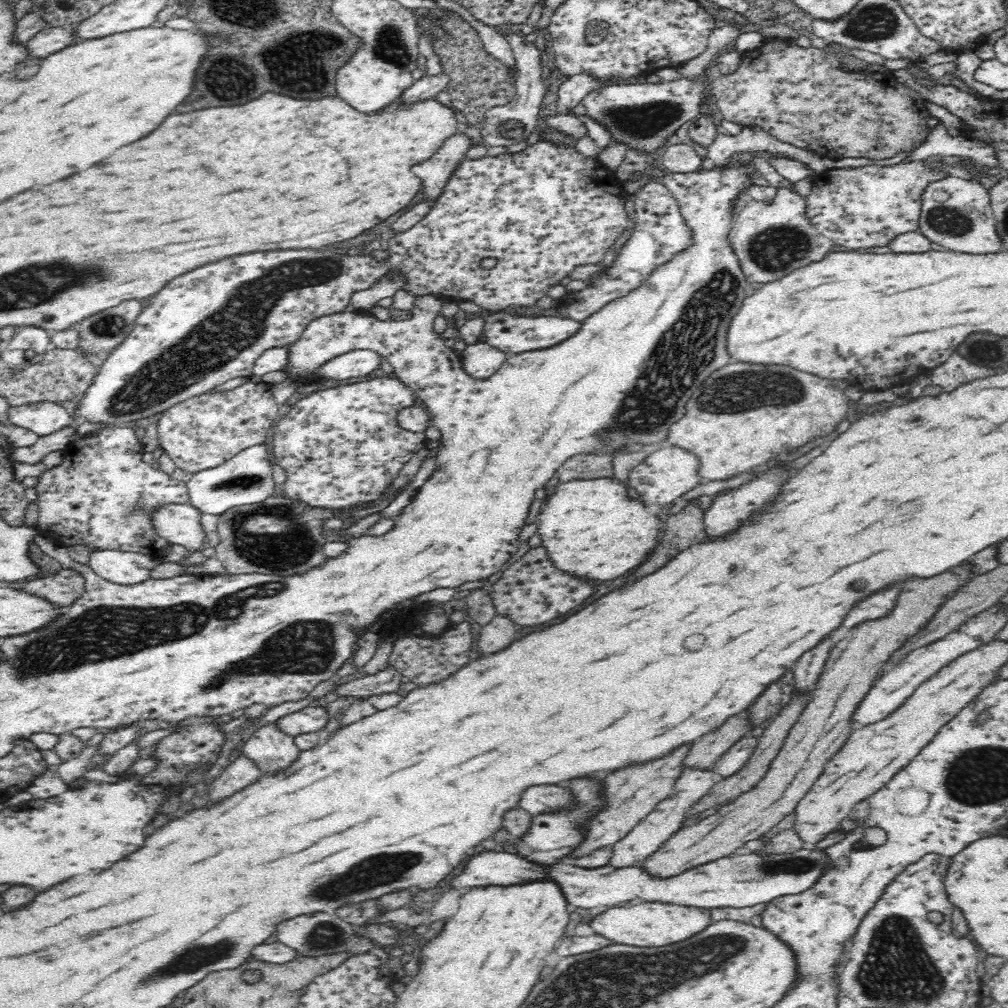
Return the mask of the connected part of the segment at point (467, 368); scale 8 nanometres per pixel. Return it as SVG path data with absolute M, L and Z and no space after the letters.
M486 342L466 345L459 352L464 372L472 378L485 380L500 370L500 366L506 362L506 353L490 346Z

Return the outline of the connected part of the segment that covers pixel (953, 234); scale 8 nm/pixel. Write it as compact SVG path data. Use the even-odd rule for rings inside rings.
M950 176L932 182L922 194L922 204L918 231L932 242L950 248L950 251L968 254L988 254L1002 250L990 193L980 180Z

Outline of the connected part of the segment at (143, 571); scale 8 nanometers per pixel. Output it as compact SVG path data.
M101 551L90 555L88 566L102 579L123 586L133 586L152 579L159 557L134 552Z

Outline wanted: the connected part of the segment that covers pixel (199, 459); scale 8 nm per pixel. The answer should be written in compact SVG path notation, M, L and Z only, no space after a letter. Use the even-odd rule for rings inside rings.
M250 379L231 390L207 391L168 408L157 422L160 447L170 455L176 468L197 473L236 456L257 442L264 442L276 423L278 404L258 390L264 383ZM264 408L272 412L264 414Z

